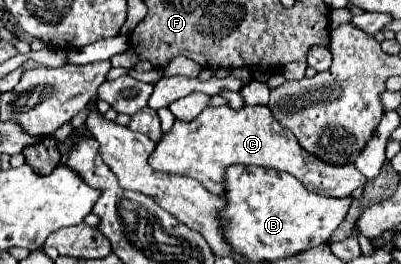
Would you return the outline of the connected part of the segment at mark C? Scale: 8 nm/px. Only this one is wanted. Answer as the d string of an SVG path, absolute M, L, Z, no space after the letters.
M230 107L204 109L192 123L174 121L174 127L168 135L162 135L162 141L156 145L156 151L150 159L156 171L188 175L200 181L210 193L224 193L226 169L230 165L260 165L270 169L280 169L294 175L308 191L326 195L326 197L348 197L354 189L364 187L366 177L356 169L354 163L330 165L306 149L302 149L292 131L286 131L270 113L268 107L244 107L232 111Z

